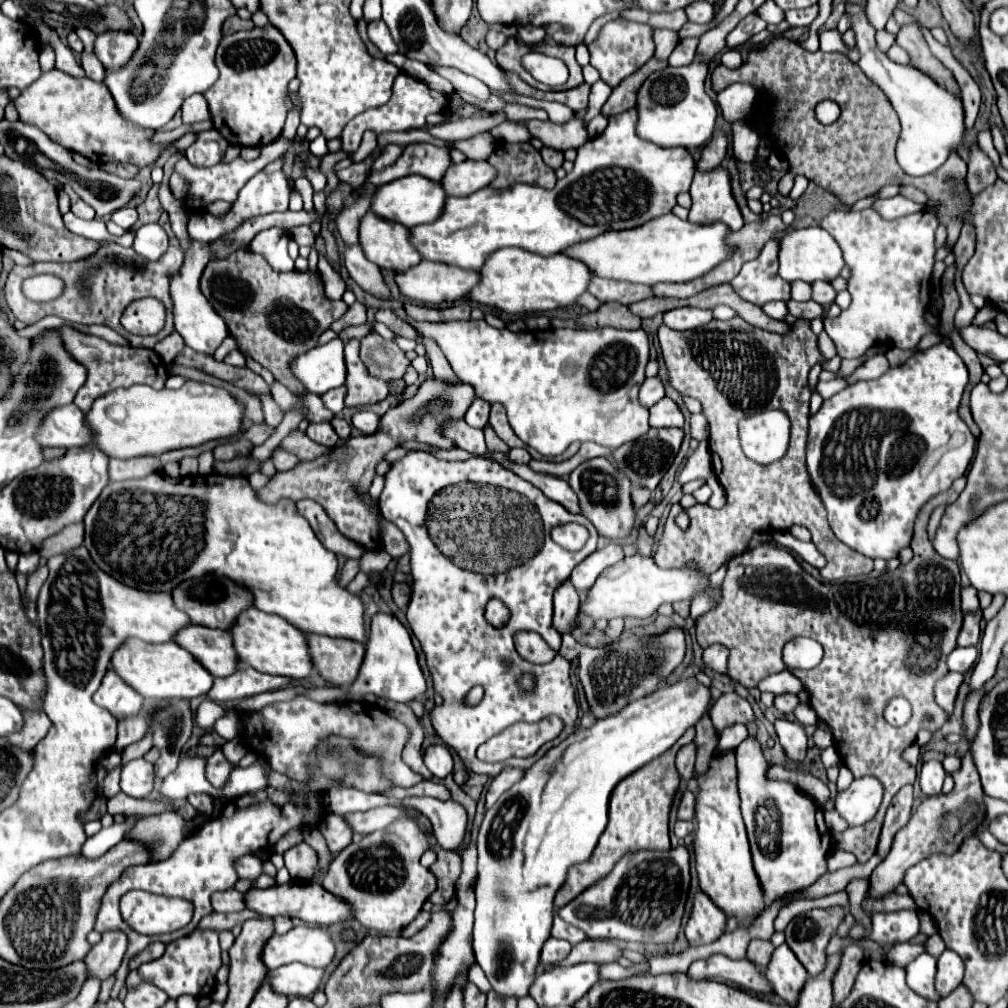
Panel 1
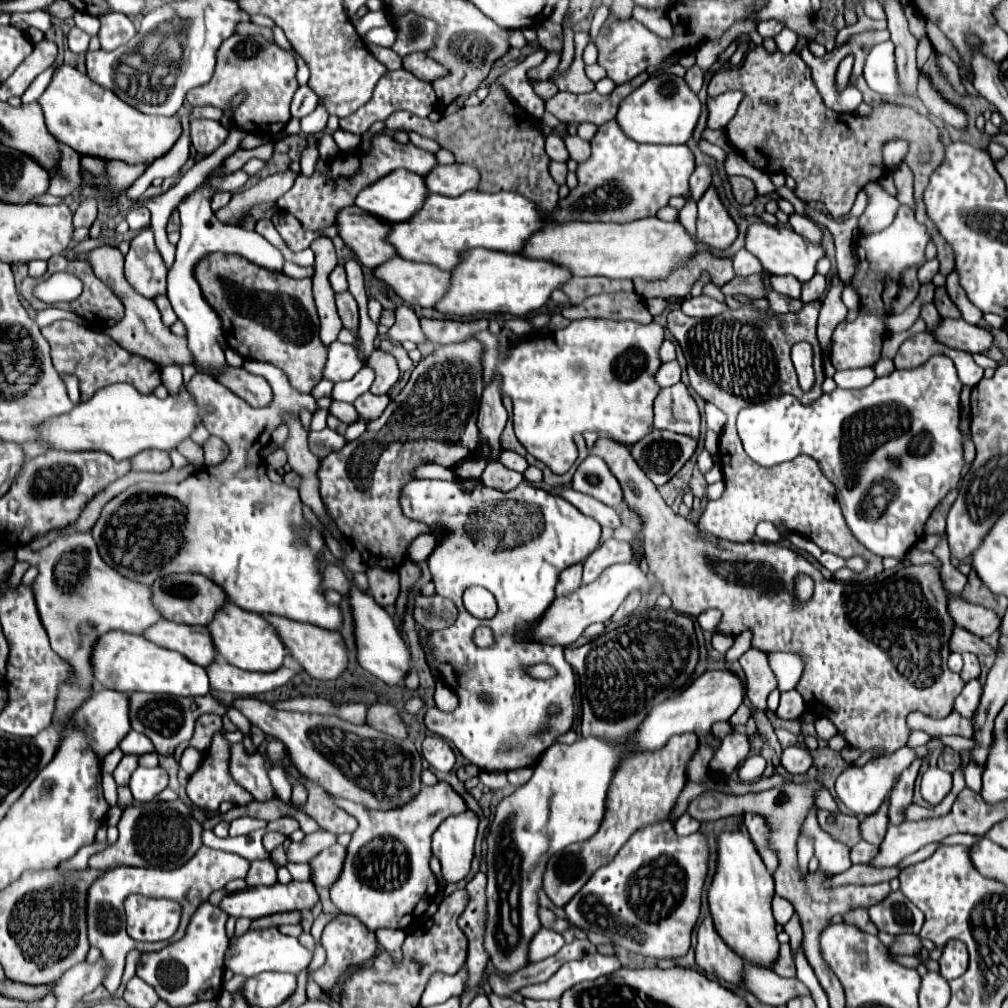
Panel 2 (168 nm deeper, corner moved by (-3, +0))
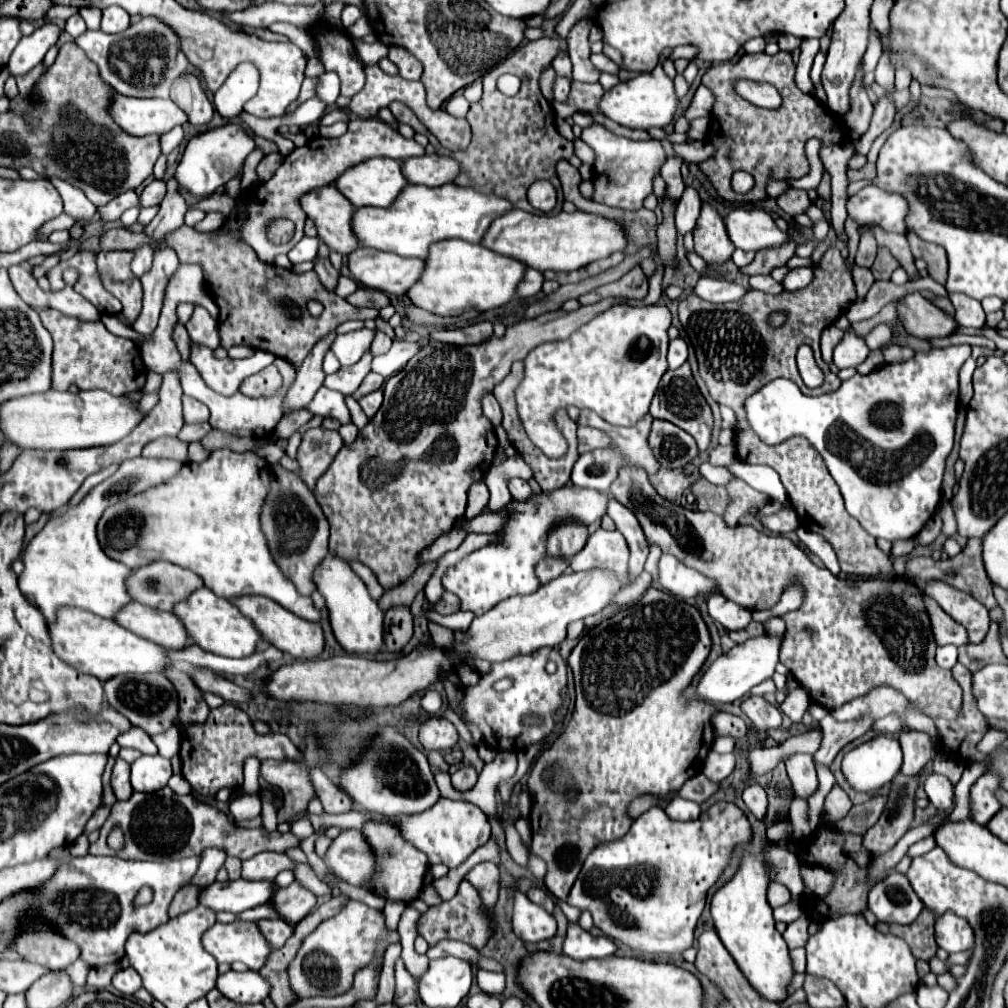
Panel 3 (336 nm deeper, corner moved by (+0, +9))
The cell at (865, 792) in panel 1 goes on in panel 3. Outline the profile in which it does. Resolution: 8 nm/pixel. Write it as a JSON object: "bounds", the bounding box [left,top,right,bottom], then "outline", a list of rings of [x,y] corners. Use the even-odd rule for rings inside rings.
{"bounds":[841,737,901,793],"outline":[[[873,737],[843,757],[841,771],[847,783],[861,793],[889,785],[901,767],[901,747],[893,737]]]}

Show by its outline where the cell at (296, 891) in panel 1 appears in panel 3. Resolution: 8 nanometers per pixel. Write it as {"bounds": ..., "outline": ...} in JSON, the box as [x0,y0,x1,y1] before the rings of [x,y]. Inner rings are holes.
{"bounds":[201,881,277,913],"outline":[[[225,881],[225,883],[213,883],[203,889],[201,905],[213,909],[213,911],[231,911],[241,913],[245,909],[269,903],[271,897],[277,893],[277,883],[273,881]]]}

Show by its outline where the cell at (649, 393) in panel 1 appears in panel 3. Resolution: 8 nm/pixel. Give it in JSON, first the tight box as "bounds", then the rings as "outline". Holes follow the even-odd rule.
{"bounds":[667,337,687,369],"outline":[[[677,337],[677,339],[673,339],[669,343],[667,361],[669,361],[669,369],[677,369],[687,361],[687,345],[685,345],[685,341],[681,337]]]}

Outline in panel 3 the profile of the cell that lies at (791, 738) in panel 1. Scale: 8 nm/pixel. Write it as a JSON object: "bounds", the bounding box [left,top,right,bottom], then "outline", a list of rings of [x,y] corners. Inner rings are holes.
{"bounds":[785,753,817,797],"outline":[[[795,753],[785,759],[785,767],[787,767],[787,775],[793,783],[793,791],[797,795],[809,797],[811,793],[817,791],[817,775],[815,775],[811,755],[803,755],[803,753],[797,755]]]}

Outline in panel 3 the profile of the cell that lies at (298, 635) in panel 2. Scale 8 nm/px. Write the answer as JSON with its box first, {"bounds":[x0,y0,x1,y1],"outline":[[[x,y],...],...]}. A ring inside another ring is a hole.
{"bounds":[231,595,325,659],"outline":[[[259,595],[255,597],[243,597],[243,599],[231,599],[231,603],[235,603],[239,607],[239,611],[249,617],[255,627],[261,631],[261,635],[275,645],[277,649],[289,653],[295,659],[317,659],[321,657],[323,649],[325,649],[325,637],[323,637],[323,629],[321,623],[313,623],[307,619],[299,619],[297,615],[293,615],[291,611],[287,611],[285,607],[279,607],[275,601],[271,599],[263,599]]]}

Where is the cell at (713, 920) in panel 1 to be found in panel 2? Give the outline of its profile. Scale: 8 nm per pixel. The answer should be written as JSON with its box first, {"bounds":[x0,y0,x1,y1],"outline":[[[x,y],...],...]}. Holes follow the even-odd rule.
{"bounds":[696,916,742,986],"outline":[[[710,916],[704,918],[704,922],[698,928],[696,964],[706,974],[716,974],[726,982],[742,986],[742,960],[738,960],[738,956],[718,936]]]}

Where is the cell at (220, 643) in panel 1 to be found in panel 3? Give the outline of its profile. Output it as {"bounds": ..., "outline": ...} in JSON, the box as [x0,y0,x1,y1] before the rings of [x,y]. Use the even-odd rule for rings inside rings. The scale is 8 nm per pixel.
{"bounds":[115,601,189,651],"outline":[[[133,601],[131,607],[125,607],[115,617],[115,621],[121,627],[127,627],[131,633],[151,639],[153,643],[159,643],[161,647],[167,647],[171,651],[179,651],[189,645],[187,629],[177,615],[151,609],[137,601]]]}

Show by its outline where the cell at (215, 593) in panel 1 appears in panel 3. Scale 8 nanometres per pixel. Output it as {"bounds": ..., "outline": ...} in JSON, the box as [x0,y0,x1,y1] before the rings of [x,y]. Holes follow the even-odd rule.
{"bounds":[127,561,203,611],"outline":[[[155,561],[133,571],[131,579],[127,579],[127,585],[131,587],[131,595],[135,601],[153,609],[173,611],[177,603],[203,587],[203,579],[179,565]]]}

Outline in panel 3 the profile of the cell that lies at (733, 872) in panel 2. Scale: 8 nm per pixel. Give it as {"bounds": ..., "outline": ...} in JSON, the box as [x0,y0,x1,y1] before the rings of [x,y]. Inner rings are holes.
{"bounds":[711,853,793,1001],"outline":[[[745,853],[735,875],[721,887],[711,899],[711,917],[721,943],[737,961],[749,983],[767,999],[783,1001],[787,997],[787,985],[793,977],[789,949],[781,933],[775,929],[771,905],[767,903],[769,875],[761,859]]]}

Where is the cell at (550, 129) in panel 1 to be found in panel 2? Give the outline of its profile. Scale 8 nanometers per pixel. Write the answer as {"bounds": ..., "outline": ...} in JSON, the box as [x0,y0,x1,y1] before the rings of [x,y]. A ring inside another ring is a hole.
{"bounds":[564,136,590,164],"outline":[[[568,136],[564,142],[566,142],[566,148],[568,148],[572,160],[576,160],[578,164],[582,160],[588,160],[588,156],[590,156],[590,144],[586,140],[582,140],[578,136]]]}

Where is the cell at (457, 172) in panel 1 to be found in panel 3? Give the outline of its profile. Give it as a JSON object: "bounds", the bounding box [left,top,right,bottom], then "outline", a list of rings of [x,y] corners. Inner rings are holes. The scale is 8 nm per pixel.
{"bounds":[401,155,459,187],"outline":[[[423,155],[423,157],[411,157],[401,163],[403,173],[407,175],[407,181],[413,185],[427,185],[427,187],[439,187],[445,183],[455,181],[459,175],[459,163],[451,157],[441,155]]]}

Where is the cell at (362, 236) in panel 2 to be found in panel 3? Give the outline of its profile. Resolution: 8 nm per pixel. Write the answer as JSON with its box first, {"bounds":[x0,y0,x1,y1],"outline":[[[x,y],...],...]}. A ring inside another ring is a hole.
{"bounds":[303,185,359,255],"outline":[[[335,185],[321,187],[303,197],[303,211],[315,221],[319,239],[341,255],[349,255],[359,247],[359,239],[353,233],[353,217],[357,213],[355,205],[347,201],[345,195],[337,191]]]}

